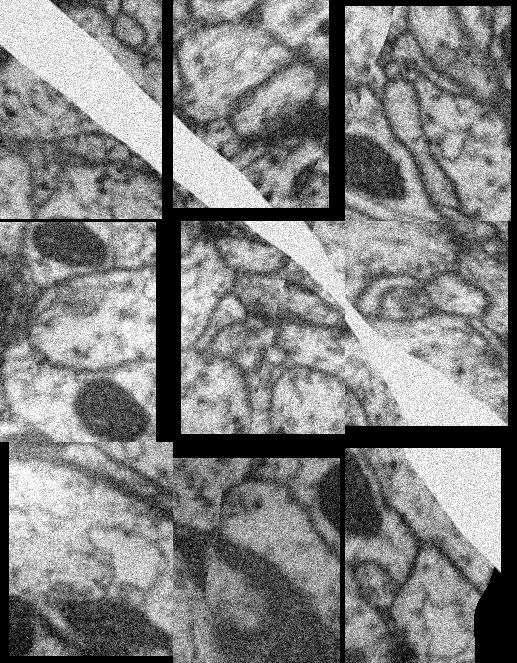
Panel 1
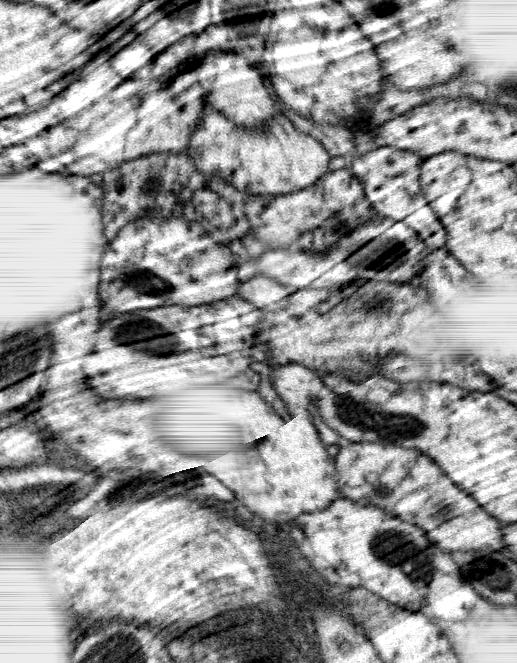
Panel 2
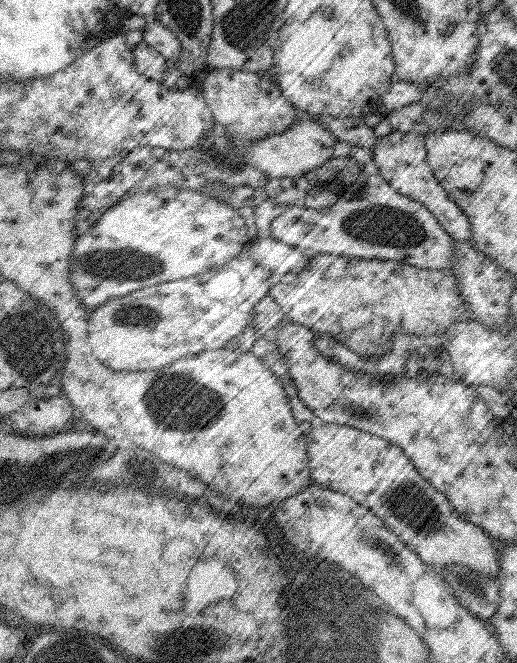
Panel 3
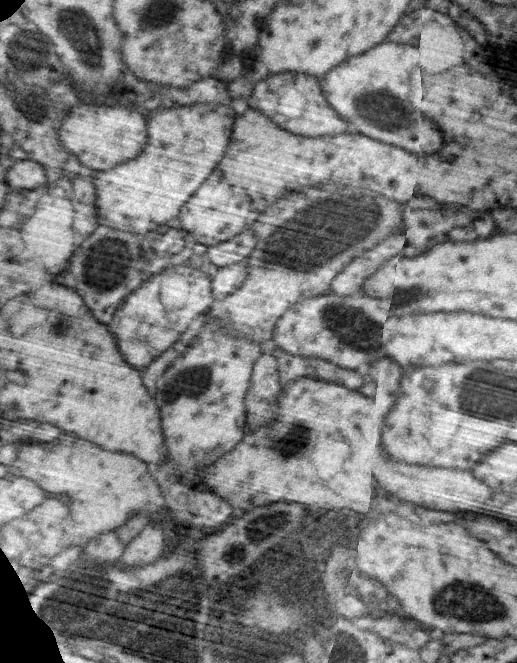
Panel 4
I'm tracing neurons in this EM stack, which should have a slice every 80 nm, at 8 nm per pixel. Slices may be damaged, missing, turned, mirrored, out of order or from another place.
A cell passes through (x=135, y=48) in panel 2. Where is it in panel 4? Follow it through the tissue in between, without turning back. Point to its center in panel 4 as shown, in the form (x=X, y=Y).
(x=28, y=175)

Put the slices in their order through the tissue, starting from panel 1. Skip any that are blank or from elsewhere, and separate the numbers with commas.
1, 3, 2, 4

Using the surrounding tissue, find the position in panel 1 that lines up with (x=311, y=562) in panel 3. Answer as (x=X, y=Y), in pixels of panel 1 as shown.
(x=229, y=562)

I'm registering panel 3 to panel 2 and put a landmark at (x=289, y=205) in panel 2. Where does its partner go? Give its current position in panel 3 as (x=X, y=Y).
(x=296, y=180)

